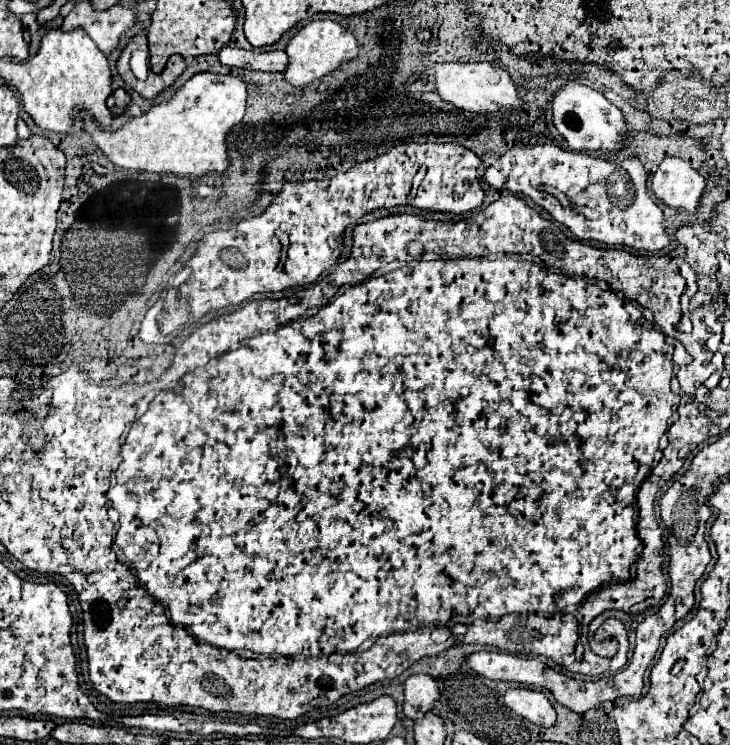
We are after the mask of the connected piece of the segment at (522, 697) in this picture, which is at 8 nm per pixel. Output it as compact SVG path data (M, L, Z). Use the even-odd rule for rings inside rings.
M511 688L503 696L505 706L515 710L519 716L531 720L537 726L553 726L555 724L555 710L547 696L537 690L529 688Z

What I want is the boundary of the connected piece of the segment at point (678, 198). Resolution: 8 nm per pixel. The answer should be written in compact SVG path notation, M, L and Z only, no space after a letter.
M665 158L651 180L655 196L671 208L693 212L705 188L703 176L681 158Z

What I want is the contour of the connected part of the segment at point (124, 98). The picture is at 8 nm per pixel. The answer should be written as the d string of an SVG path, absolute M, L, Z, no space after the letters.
M117 88L109 98L107 98L107 106L109 106L109 110L113 112L113 114L121 114L125 108L127 108L127 104L129 104L129 94L123 90L123 88Z

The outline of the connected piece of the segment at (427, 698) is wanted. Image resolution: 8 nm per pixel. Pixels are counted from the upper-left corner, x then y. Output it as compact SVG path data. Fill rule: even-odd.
M413 674L403 682L403 712L407 718L417 720L425 712L433 710L439 700L439 688L429 674Z

